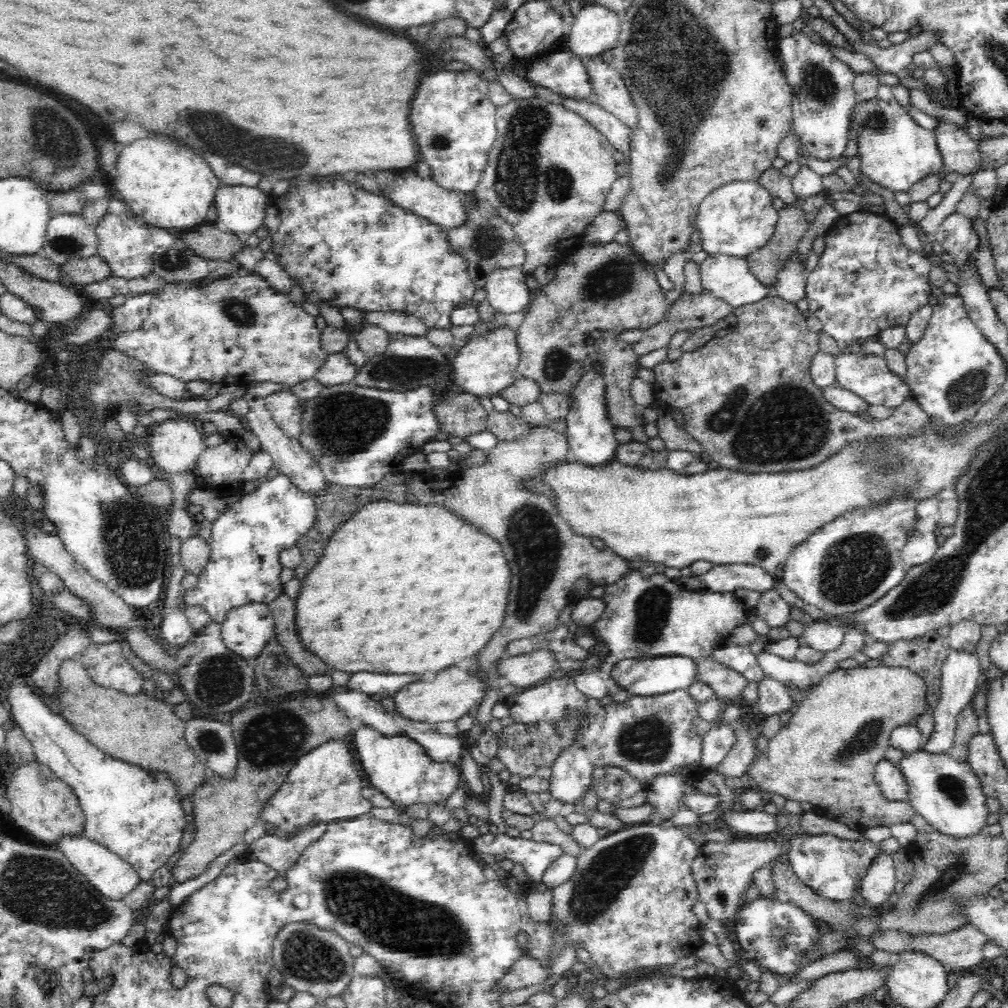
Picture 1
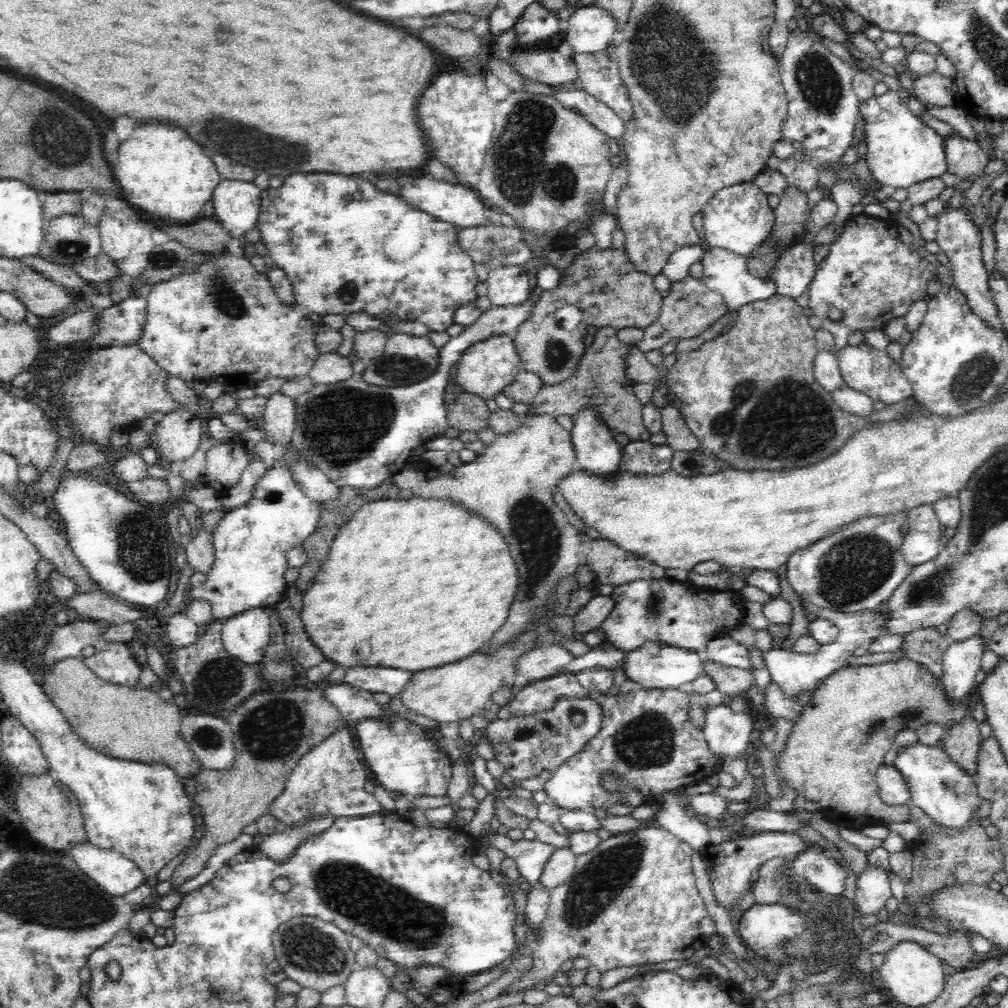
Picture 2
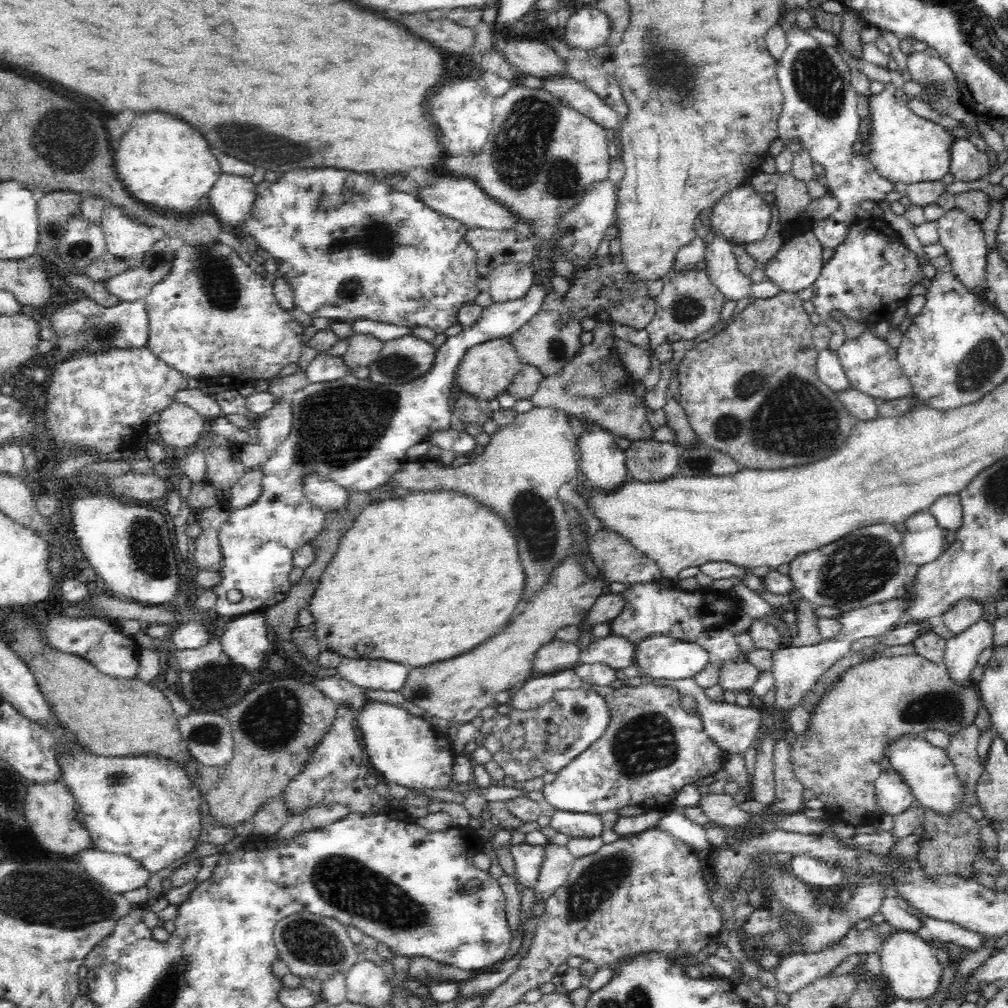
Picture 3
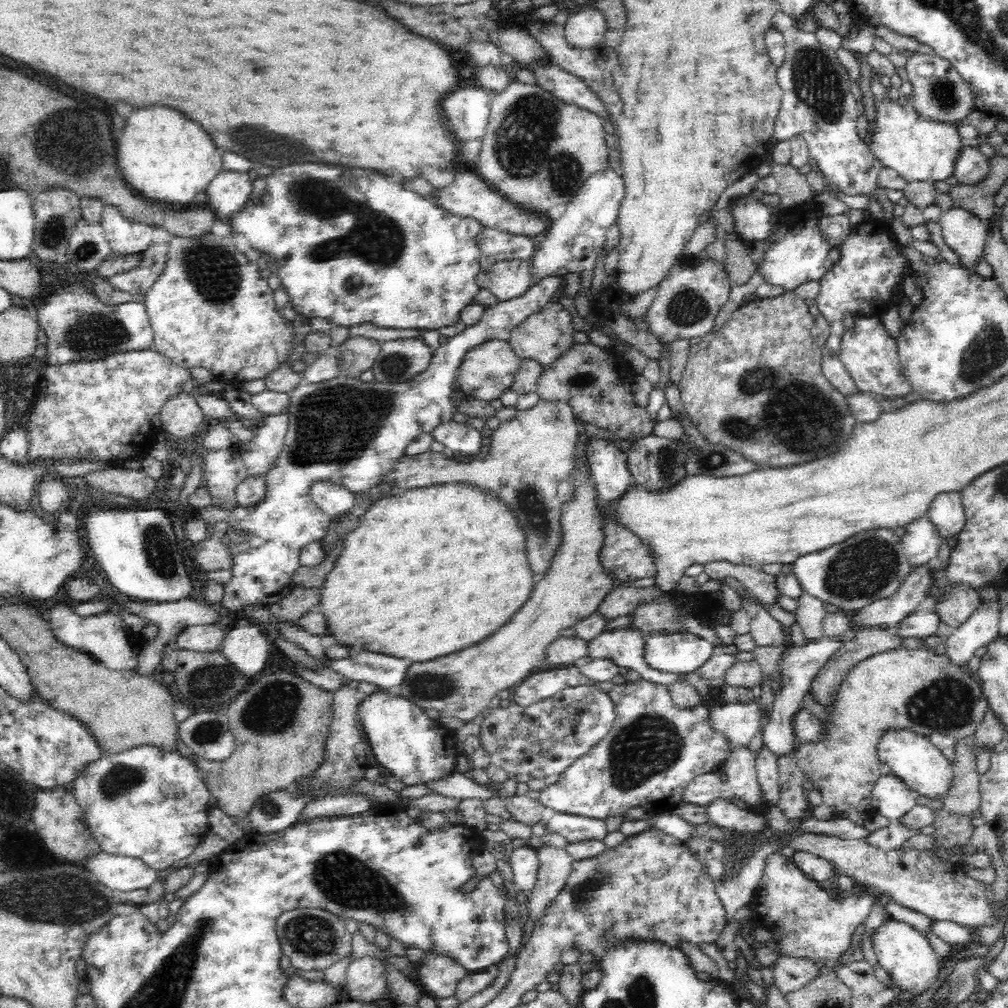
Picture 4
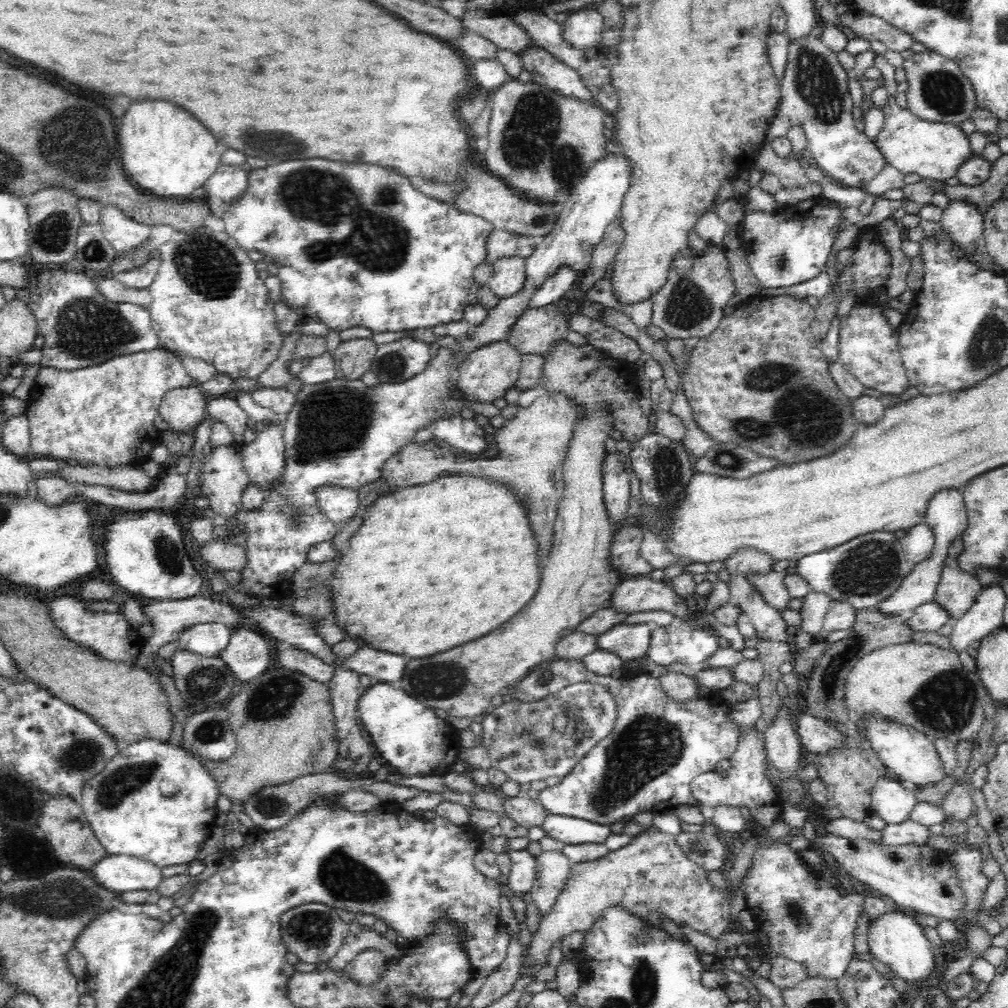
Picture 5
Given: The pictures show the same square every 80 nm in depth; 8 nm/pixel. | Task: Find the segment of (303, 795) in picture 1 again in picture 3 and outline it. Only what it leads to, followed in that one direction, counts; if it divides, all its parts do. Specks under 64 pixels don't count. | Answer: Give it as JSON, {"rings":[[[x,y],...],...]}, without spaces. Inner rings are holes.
{"rings":[[[353,704],[337,705],[334,722],[331,723],[330,730],[325,734],[320,744],[316,746],[310,762],[304,766],[301,773],[290,781],[290,784],[281,794],[283,802],[290,814],[298,816],[302,814],[308,806],[318,803],[348,803],[352,806],[352,812],[380,813],[388,809],[388,803],[377,795],[374,788],[366,785],[366,774],[370,772],[371,762],[364,766],[362,758],[362,744],[360,736],[356,732],[356,716],[358,710]]]}

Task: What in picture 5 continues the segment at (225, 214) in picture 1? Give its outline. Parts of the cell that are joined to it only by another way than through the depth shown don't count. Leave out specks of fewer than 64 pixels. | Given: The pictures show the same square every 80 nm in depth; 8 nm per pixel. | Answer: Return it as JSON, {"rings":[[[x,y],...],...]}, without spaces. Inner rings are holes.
{"rings":[[[218,165],[203,186],[211,216],[221,218],[224,205],[233,201],[247,186],[247,174],[240,166]]]}

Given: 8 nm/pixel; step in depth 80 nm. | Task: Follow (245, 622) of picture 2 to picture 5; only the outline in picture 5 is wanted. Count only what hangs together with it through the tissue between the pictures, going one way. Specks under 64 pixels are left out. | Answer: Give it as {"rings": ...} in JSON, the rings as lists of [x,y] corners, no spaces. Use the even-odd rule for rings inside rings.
{"rings":[[[239,628],[231,633],[229,645],[220,657],[240,682],[250,682],[270,668],[271,654],[272,648],[260,631]]]}

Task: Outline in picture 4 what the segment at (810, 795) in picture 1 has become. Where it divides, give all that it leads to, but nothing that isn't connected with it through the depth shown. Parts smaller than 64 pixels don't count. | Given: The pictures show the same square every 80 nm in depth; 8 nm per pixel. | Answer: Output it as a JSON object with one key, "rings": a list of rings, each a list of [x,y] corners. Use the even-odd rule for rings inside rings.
{"rings":[[[897,647],[862,659],[846,673],[834,702],[827,710],[830,720],[823,722],[823,735],[811,743],[799,743],[792,756],[811,786],[822,793],[823,803],[834,808],[836,816],[863,825],[864,820],[873,813],[871,792],[878,778],[882,777],[876,746],[883,731],[913,730],[926,736],[939,732],[955,739],[970,737],[975,734],[988,708],[978,677],[969,670],[958,668],[948,654],[937,654],[937,651],[922,648]]]}

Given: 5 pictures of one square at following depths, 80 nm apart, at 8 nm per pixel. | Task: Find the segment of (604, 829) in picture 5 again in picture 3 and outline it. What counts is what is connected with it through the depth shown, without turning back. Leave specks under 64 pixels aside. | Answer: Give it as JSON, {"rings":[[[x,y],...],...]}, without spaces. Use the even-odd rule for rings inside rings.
{"rings":[[[555,811],[551,816],[550,827],[571,838],[600,837],[602,834],[602,820],[600,815],[586,813],[567,813]]]}

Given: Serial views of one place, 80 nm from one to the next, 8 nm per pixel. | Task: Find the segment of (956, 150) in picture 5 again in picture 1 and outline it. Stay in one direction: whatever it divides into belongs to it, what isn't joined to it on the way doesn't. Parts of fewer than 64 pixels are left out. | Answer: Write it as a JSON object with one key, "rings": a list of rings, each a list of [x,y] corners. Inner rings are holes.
{"rings":[[[876,98],[854,105],[850,137],[856,138],[858,145],[859,172],[893,193],[900,191],[908,193],[914,183],[921,181],[930,173],[938,174],[937,171],[942,167],[941,154],[937,147],[934,131],[920,127],[896,99],[886,102]]]}

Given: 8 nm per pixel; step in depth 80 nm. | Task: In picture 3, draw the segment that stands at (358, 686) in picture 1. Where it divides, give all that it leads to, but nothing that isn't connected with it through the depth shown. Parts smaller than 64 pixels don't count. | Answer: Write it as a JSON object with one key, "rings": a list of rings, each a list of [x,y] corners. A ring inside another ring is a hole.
{"rings":[[[346,658],[336,668],[340,677],[360,688],[401,692],[411,666],[386,660]]]}

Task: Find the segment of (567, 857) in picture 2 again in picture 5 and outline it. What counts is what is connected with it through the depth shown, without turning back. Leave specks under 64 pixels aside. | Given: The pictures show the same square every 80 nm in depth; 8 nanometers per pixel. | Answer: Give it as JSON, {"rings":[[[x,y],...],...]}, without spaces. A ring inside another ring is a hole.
{"rings":[[[542,851],[536,857],[536,880],[531,888],[532,903],[542,916],[550,913],[567,883],[571,862],[563,851]]]}

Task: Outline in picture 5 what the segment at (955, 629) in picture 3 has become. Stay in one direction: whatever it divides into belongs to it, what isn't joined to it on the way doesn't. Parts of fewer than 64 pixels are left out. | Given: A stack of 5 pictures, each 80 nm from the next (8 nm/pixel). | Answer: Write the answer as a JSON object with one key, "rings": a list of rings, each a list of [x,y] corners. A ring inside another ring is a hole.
{"rings":[[[948,557],[944,562],[933,601],[942,610],[949,612],[953,622],[970,610],[982,588],[974,573],[963,570],[961,562],[956,558]]]}

